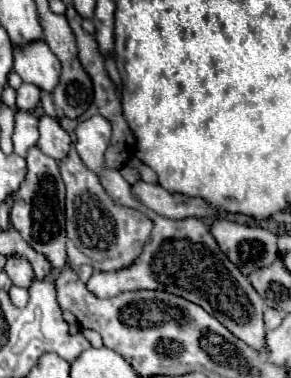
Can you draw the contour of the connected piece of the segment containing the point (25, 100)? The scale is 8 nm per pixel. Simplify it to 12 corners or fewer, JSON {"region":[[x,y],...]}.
{"region":[[34,84],[18,88],[16,110],[30,112],[40,102],[40,88]]}

